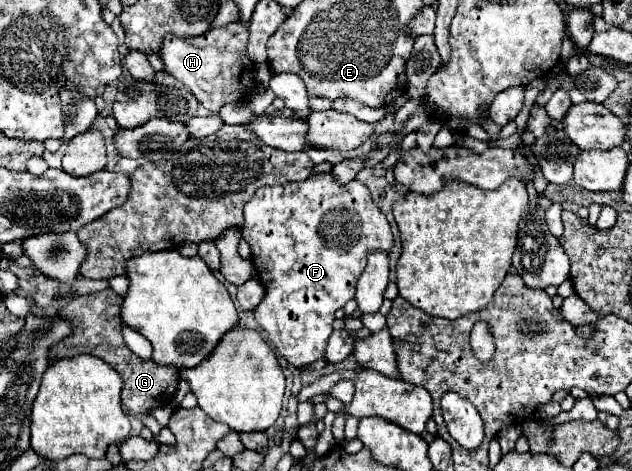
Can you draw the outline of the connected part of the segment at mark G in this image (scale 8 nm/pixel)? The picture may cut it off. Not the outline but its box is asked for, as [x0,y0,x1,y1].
[50,288,178,414]

